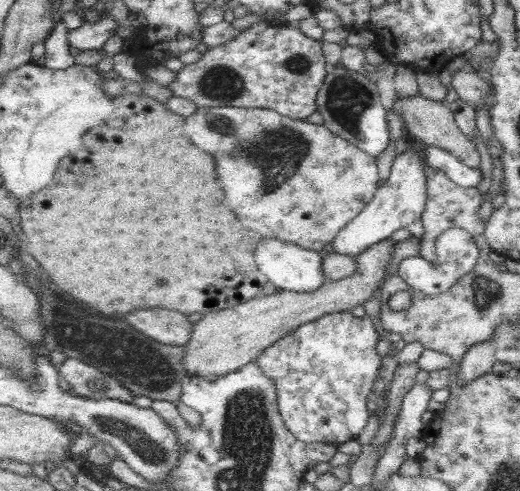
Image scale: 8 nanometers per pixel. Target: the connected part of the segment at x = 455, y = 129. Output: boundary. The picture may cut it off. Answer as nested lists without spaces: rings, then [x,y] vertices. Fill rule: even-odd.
[[[417,95],[417,97],[405,97],[401,101],[396,101],[393,108],[405,118],[407,128],[409,128],[408,131],[415,137],[421,139],[421,141],[424,141],[425,144],[435,145],[435,147],[441,147],[441,149],[449,151],[449,153],[455,155],[467,167],[473,167],[475,169],[483,167],[481,153],[479,153],[475,141],[467,136],[463,132],[462,127],[459,126],[452,105],[446,102],[428,99],[423,95]]]

